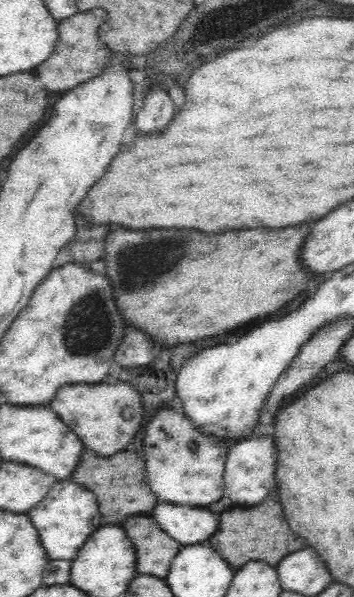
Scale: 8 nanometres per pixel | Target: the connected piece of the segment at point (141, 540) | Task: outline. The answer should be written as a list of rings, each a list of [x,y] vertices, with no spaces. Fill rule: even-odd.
[[[150,515],[127,517],[121,525],[134,546],[135,571],[160,579],[166,577],[170,561],[181,545],[163,533]]]

